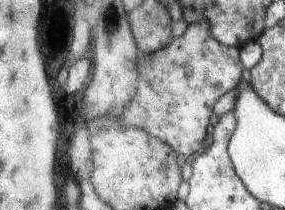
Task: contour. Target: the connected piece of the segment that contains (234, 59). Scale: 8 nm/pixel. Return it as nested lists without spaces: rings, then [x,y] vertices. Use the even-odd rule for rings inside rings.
[[[210,22],[191,24],[181,38],[154,54],[140,56],[142,80],[134,104],[126,110],[126,128],[144,128],[148,134],[170,144],[188,161],[204,150],[212,116],[222,110],[223,96],[243,80],[240,47],[229,47],[214,36]]]

